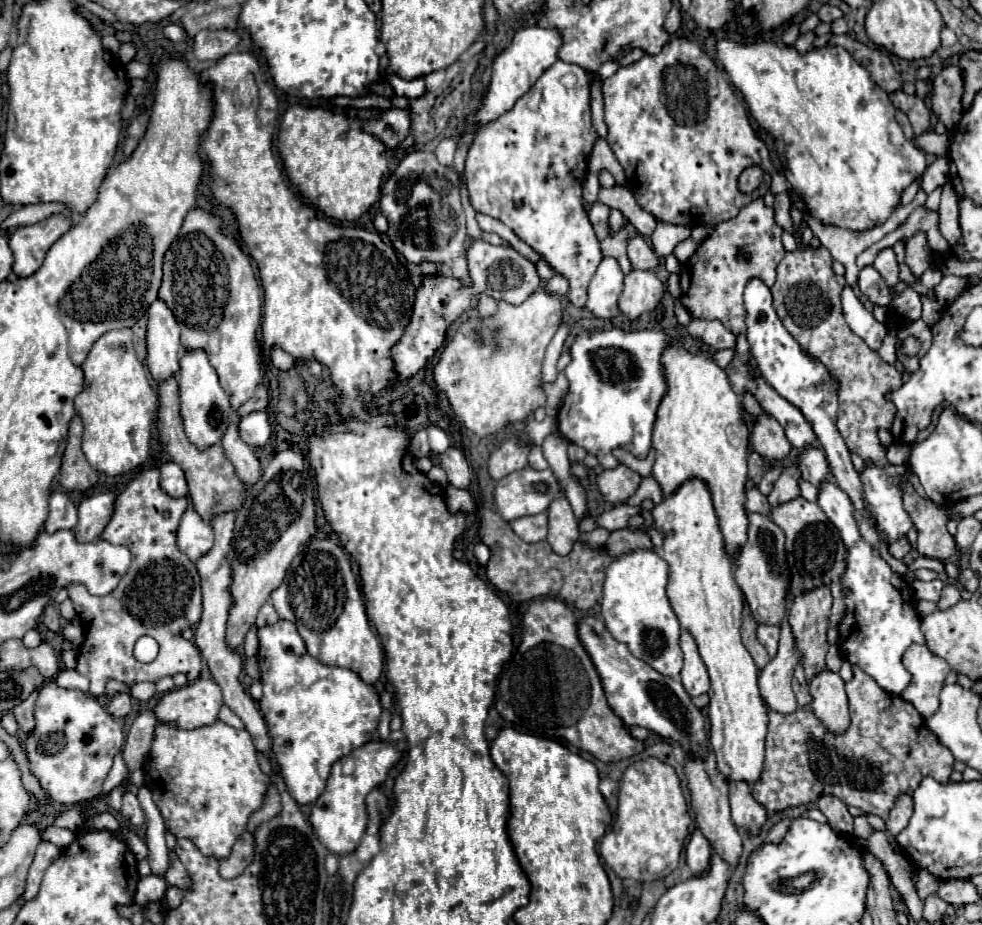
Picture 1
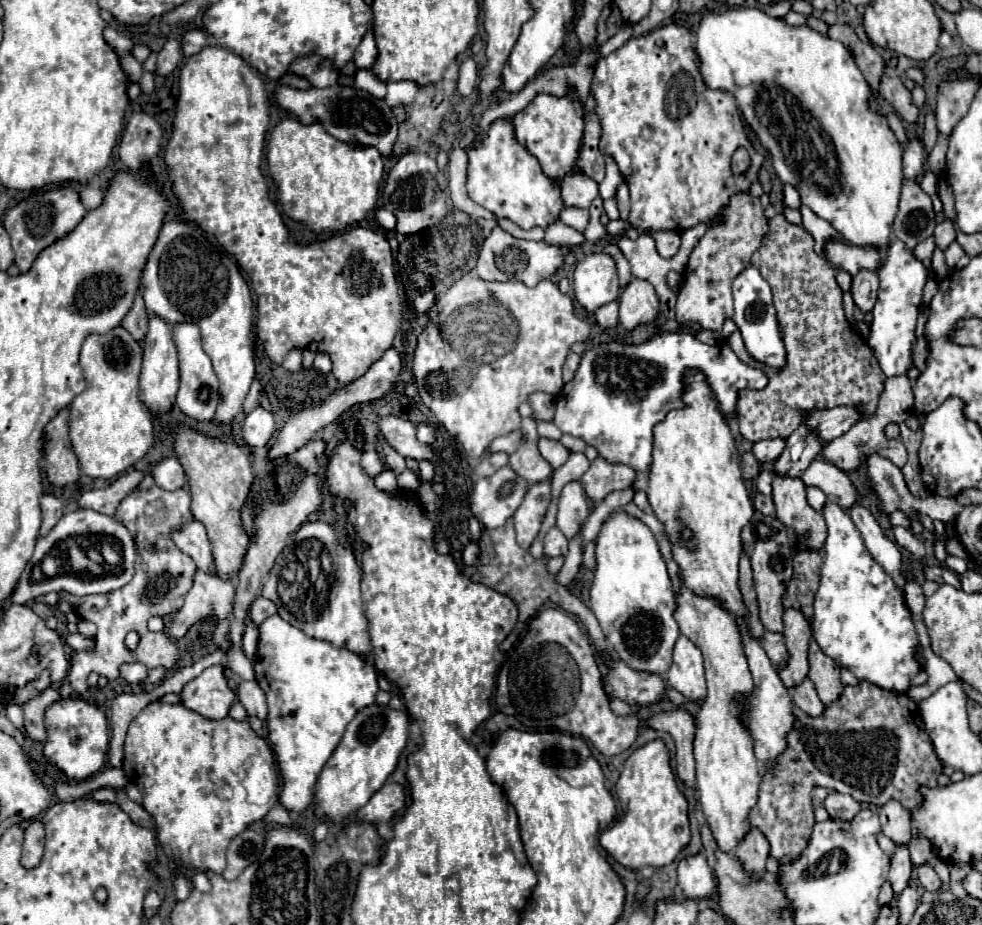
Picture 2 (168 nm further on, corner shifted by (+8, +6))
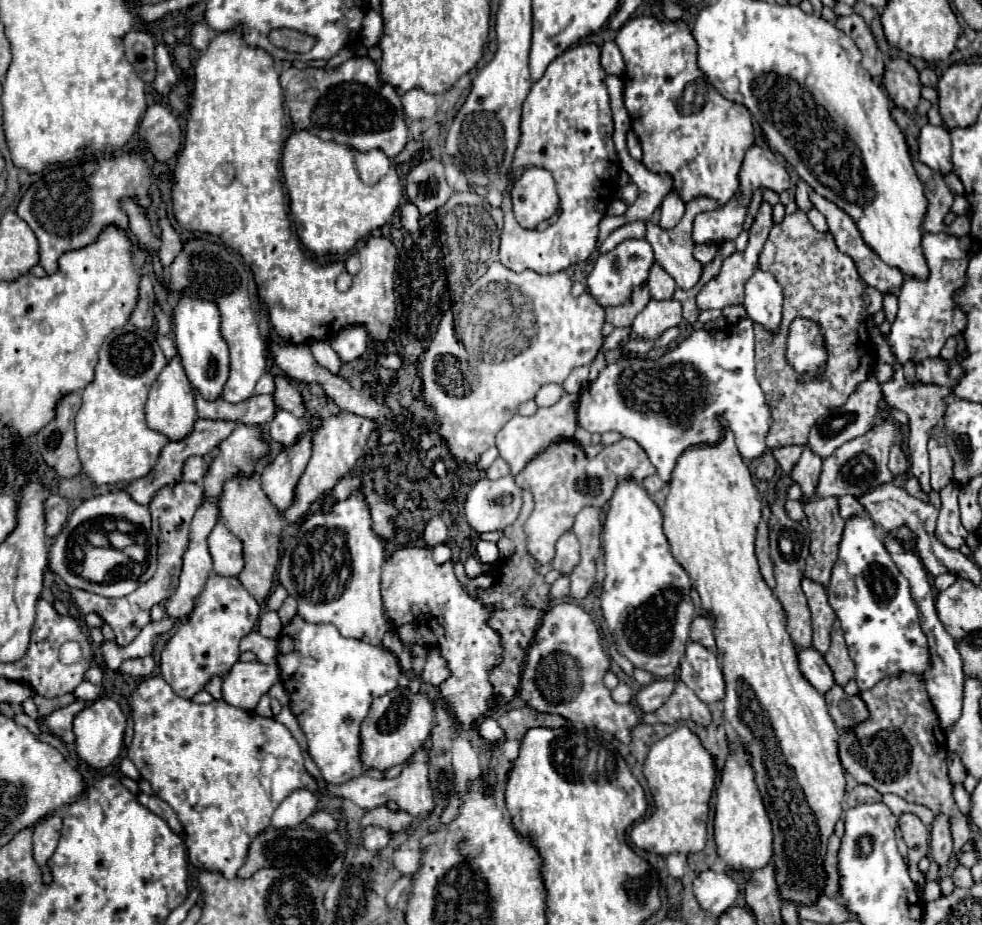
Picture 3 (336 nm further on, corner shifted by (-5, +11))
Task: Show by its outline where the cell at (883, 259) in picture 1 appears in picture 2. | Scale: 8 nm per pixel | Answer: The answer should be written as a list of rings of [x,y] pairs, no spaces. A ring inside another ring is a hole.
[[[893,240],[887,248],[885,262],[877,270],[879,274],[879,298],[873,308],[873,324],[867,344],[871,346],[875,358],[885,376],[903,376],[913,368],[913,346],[915,346],[915,326],[917,314],[923,298],[923,286],[931,274],[931,270],[915,258],[913,250],[909,250],[901,240]]]

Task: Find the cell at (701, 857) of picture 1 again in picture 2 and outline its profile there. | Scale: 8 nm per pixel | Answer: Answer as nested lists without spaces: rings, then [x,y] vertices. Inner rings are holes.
[[[703,854],[691,856],[679,864],[677,884],[687,900],[707,900],[717,892],[713,870]]]

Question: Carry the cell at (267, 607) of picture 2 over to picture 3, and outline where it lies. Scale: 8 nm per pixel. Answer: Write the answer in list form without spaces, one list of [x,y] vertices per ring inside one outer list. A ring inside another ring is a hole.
[[[286,597],[286,601],[282,603],[282,607],[278,609],[278,615],[280,615],[280,621],[282,625],[290,623],[290,619],[296,615],[296,601],[292,597]]]

